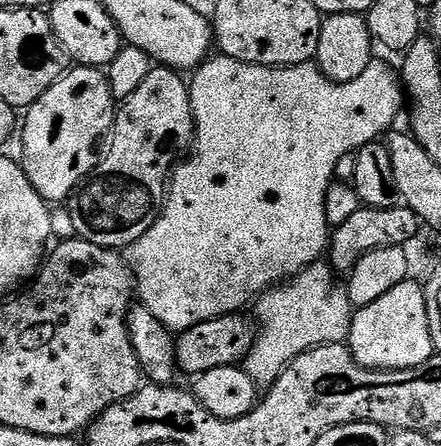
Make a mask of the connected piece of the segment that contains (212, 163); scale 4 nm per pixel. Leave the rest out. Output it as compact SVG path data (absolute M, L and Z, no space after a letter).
M217 54L215 57L205 59L195 71L191 72L188 92L196 126L190 154L183 161L177 162L171 172L164 206L156 223L150 225L150 229L142 237L138 237L138 241L134 241L122 251L125 263L132 270L139 302L146 309L150 309L150 313L154 313L154 317L158 317L158 321L162 321L162 325L166 325L173 333L188 331L194 325L202 325L202 321L214 321L223 315L243 312L245 310L243 307L247 303L248 306L255 304L265 291L271 291L273 287L293 279L311 263L321 262L323 255L320 254L323 251L325 254L330 247L328 186L336 179L338 161L342 161L342 157L362 150L367 143L377 142L385 133L391 132L394 127L392 122L400 115L400 103L402 107L402 85L397 72L391 71L380 61L366 65L362 77L354 77L354 81L349 83L336 83L333 79L327 79L315 65L300 63L296 67L259 67L253 63L243 63Z

